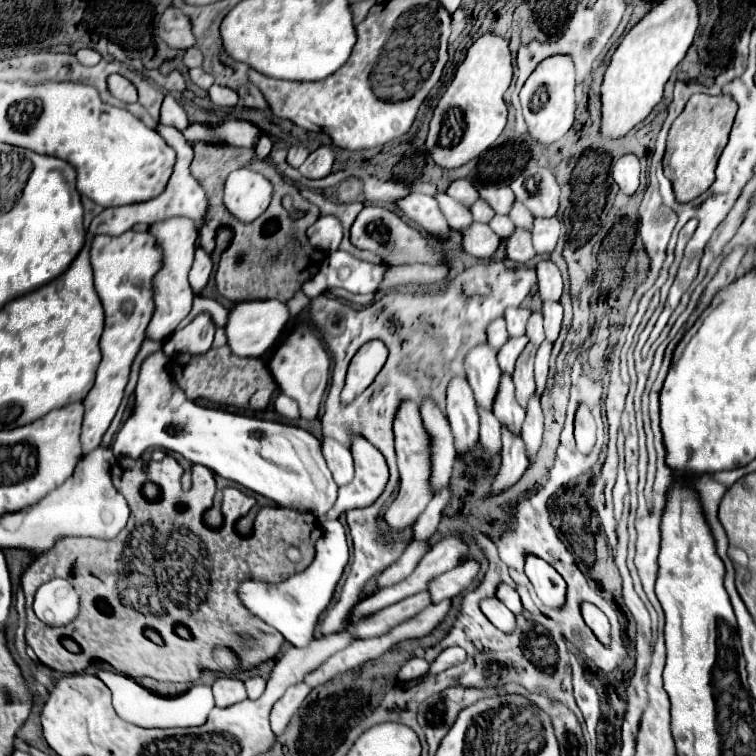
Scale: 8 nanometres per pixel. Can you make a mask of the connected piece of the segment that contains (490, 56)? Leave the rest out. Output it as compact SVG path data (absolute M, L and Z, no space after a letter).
M483 33L467 51L463 63L457 67L455 79L447 87L445 95L439 99L433 119L431 119L431 129L427 135L427 151L431 153L433 161L441 165L443 169L455 169L465 163L469 163L473 157L481 155L487 151L495 139L501 135L507 123L507 105L503 101L503 93L507 91L511 83L513 67L511 67L511 51L509 51L509 41L497 33Z

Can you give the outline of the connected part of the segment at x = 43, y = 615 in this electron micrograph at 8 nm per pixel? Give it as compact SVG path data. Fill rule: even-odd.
M53 579L39 587L33 611L49 627L63 627L79 613L79 597L67 579Z

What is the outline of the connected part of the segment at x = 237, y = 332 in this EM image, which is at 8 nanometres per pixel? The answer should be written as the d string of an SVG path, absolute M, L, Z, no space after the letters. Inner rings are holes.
M275 299L271 301L243 301L233 305L229 311L227 323L225 323L225 335L227 335L227 345L233 355L237 357L261 357L267 353L277 337L281 337L287 321L289 321L289 311L285 303L279 303Z

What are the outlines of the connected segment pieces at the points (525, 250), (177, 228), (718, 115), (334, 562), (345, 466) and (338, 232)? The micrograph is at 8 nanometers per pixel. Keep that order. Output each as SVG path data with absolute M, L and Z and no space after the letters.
M515 227L513 235L507 237L503 241L503 245L505 245L507 257L515 263L527 263L529 259L535 257L535 251L533 251L533 245L531 245L531 233L521 229L521 227Z
M171 217L159 223L153 223L149 227L149 231L157 237L159 245L163 247L163 269L159 271L159 275L155 275L155 315L149 323L147 329L147 337L155 339L155 341L165 341L175 329L177 325L189 315L191 305L193 305L193 289L189 285L189 269L193 263L193 253L197 247L197 237L199 231L193 223L193 219L187 217Z
M695 93L687 101L683 113L675 119L667 135L667 149L663 157L663 169L667 179L673 183L673 191L679 203L687 203L703 193L715 181L717 159L723 145L729 141L729 131L737 113L737 103L731 95L705 95Z
M339 520L327 521L323 525L323 537L315 544L315 559L305 571L301 571L277 585L245 581L239 587L239 597L253 615L257 615L265 623L273 625L295 647L307 647L307 643L311 643L311 639L313 639L317 619L329 605L335 585L341 579L341 573L343 573L347 561L349 561L349 547L345 541L343 525Z
M323 437L321 453L323 453L327 467L331 469L337 485L345 485L353 479L353 459L351 459L351 451L347 447L343 447L341 443L337 443L331 437Z
M333 215L319 217L319 221L307 229L307 237L313 247L331 253L339 249L339 243L343 239L343 225Z

